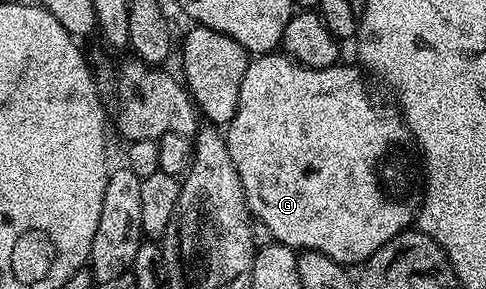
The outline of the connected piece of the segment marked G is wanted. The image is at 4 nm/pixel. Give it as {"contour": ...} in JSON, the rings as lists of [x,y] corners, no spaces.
{"contour":[[[280,51],[253,56],[246,67],[246,75],[242,75],[242,91],[238,95],[238,107],[234,119],[226,129],[226,140],[228,150],[232,153],[234,167],[242,179],[244,198],[248,200],[248,212],[253,218],[266,226],[269,234],[281,245],[288,245],[297,251],[313,249],[334,259],[340,265],[352,267],[355,261],[357,263],[367,261],[370,255],[374,255],[374,251],[378,251],[378,247],[382,247],[382,243],[394,239],[394,235],[403,233],[417,220],[422,200],[422,185],[419,180],[416,182],[418,149],[403,116],[391,104],[379,105],[372,98],[372,93],[364,82],[365,74],[359,68],[356,70],[354,66],[344,64],[337,63],[325,69],[311,69],[299,65],[297,61]]]}

